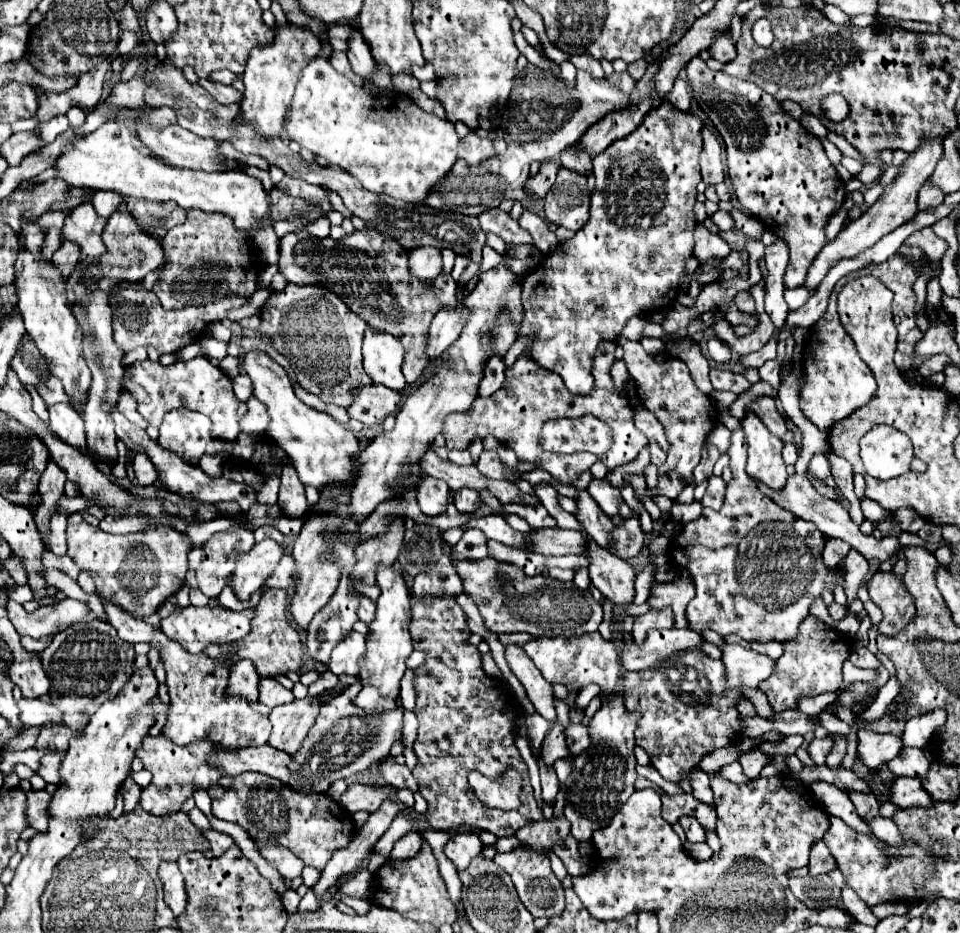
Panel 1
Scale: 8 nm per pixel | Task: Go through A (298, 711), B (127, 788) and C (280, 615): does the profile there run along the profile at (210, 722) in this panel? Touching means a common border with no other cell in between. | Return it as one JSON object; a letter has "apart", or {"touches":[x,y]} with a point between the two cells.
{"A":{"touches":[270,729]},"B":"apart","C":{"touches":[216,659]}}

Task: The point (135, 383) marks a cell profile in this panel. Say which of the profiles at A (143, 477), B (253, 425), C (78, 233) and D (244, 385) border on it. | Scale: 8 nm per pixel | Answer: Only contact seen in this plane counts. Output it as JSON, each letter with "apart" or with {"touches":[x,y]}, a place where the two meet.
{"A":"apart","B":{"touches":[243,416]},"C":"apart","D":{"touches":[234,393]}}

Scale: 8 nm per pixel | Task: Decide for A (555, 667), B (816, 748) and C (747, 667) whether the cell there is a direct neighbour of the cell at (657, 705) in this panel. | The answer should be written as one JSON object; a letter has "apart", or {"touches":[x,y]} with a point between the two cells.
{"A":{"touches":[622,683]},"B":"apart","C":{"touches":[726,677]}}

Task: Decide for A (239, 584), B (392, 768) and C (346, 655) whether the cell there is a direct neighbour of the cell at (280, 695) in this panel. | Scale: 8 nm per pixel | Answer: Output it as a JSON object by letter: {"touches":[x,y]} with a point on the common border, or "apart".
{"A":"apart","B":"apart","C":"apart"}

